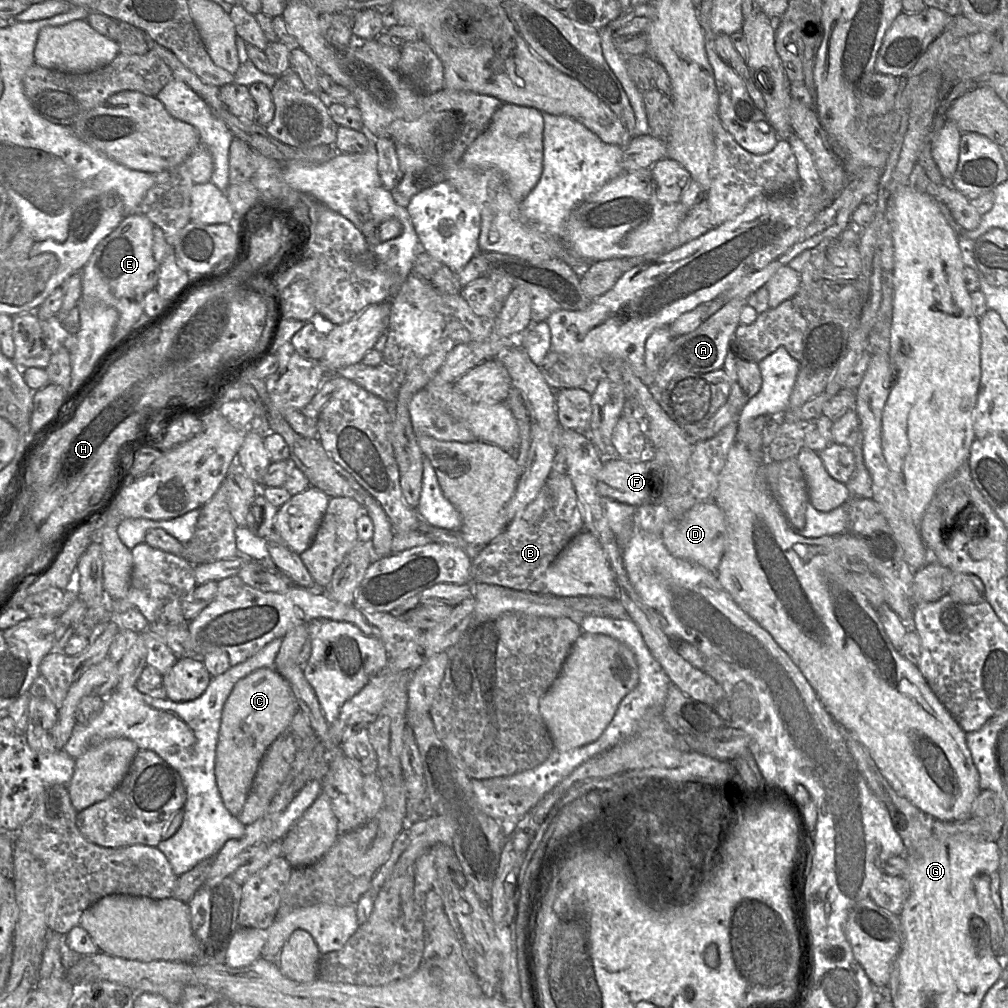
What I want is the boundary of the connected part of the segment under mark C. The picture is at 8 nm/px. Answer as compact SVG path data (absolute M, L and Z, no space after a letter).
M259 668L235 684L223 706L215 756L217 787L231 815L241 812L263 756L297 710L292 687L274 668Z

